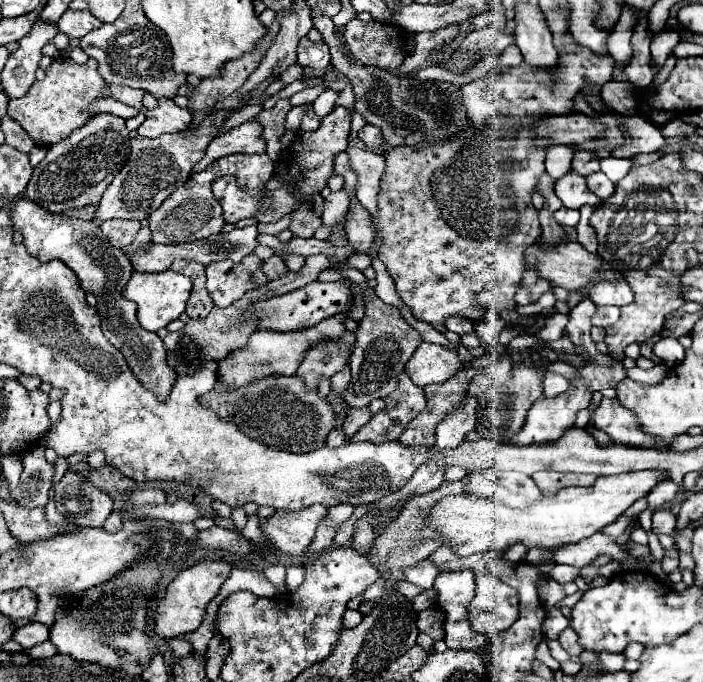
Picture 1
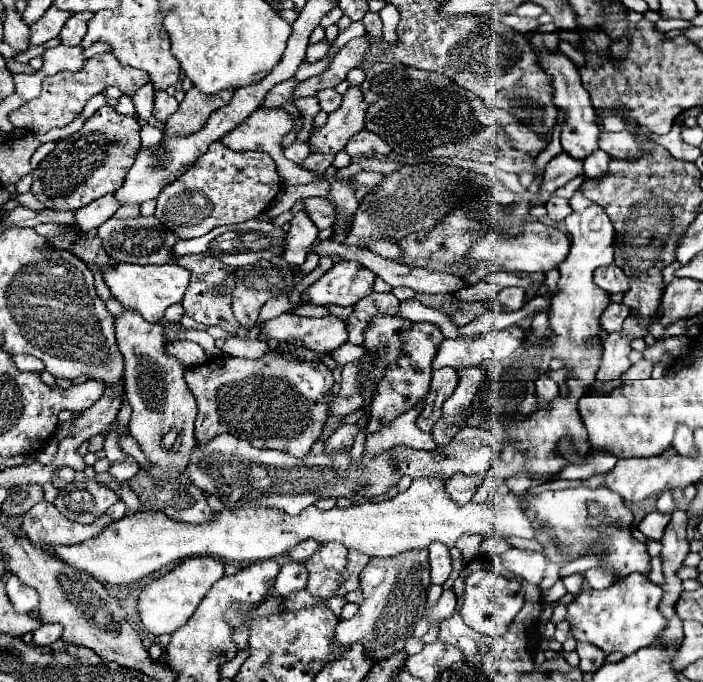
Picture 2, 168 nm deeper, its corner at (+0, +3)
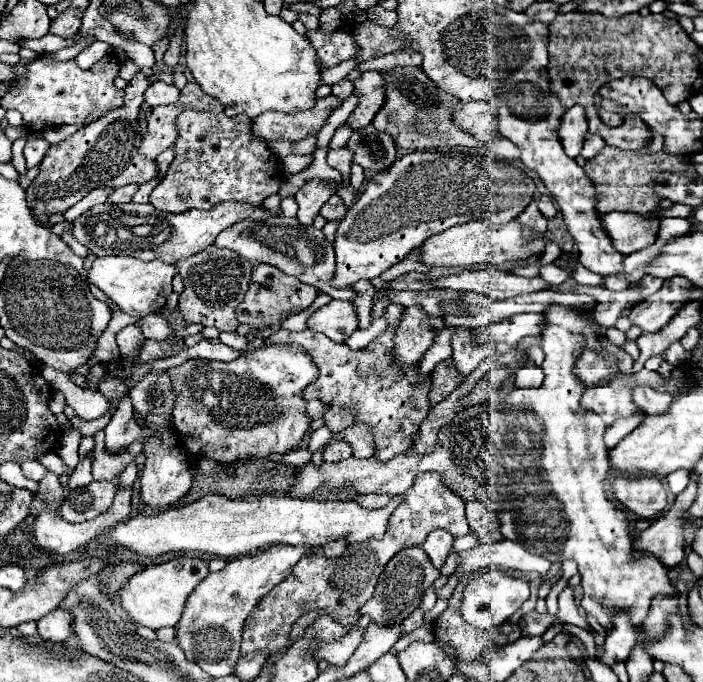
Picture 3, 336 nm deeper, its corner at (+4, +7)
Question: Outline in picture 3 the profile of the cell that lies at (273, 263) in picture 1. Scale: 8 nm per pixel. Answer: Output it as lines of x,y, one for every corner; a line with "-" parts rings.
307,180
299,192
295,194
295,200
299,204
299,212
297,212
297,220
305,226
313,224
313,218
319,214
319,208
337,192
337,188
333,184
329,184
327,180

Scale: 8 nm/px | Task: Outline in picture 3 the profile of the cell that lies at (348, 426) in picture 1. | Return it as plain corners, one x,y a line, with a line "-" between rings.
331,440
325,450
323,450
323,460
325,462
341,462
351,456
351,446
343,440

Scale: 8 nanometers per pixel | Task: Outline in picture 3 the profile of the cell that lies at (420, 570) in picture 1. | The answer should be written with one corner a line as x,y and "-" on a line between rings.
447,530
429,532
429,536
427,536
425,544
423,544
423,550
427,552
427,556
431,558
435,568
443,566
443,562
449,556
451,548
453,548
453,536

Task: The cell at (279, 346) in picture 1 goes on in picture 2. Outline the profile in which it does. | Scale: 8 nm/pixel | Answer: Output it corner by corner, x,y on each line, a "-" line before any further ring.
289,312
267,320
259,332
259,338
277,342
297,340
303,344
303,348
315,354
329,354
347,342
347,332
345,322
337,316
303,318

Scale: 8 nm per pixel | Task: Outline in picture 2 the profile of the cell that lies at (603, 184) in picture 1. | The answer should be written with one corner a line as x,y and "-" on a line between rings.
599,150
599,152
593,152
591,156
585,158
585,178
589,180
599,180
603,176
607,176
607,168
609,168
609,156

